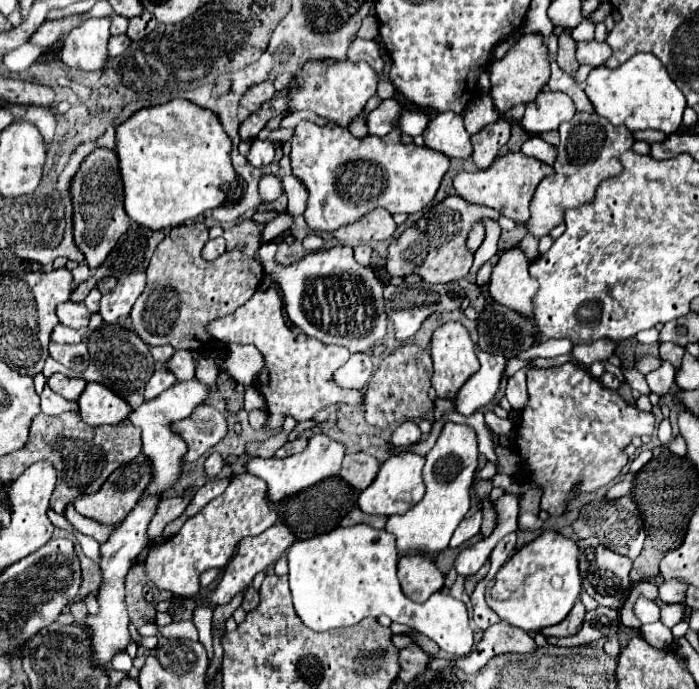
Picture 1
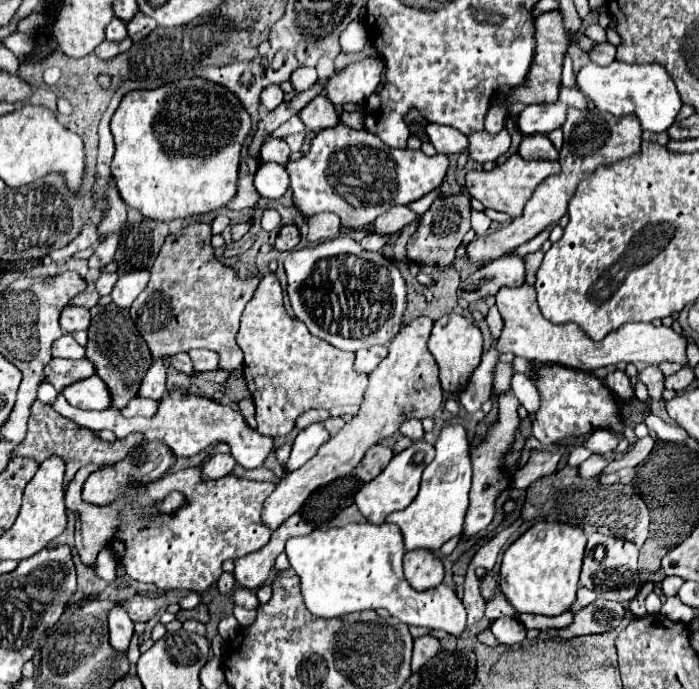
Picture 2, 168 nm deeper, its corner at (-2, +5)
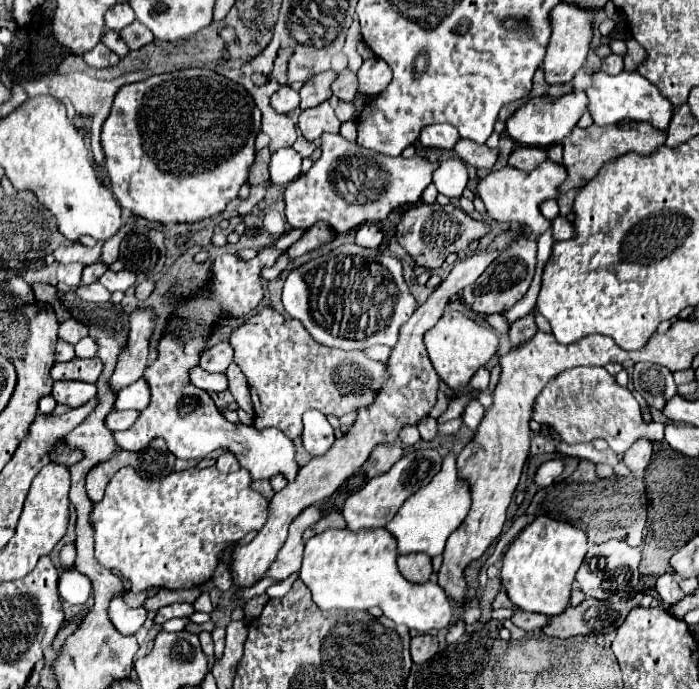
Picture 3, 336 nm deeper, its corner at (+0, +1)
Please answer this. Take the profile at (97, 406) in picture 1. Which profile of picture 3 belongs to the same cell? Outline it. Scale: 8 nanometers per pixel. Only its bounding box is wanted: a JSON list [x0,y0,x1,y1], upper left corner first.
[51,380,97,408]

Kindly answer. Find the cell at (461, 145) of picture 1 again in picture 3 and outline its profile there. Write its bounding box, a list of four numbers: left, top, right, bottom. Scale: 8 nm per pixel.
[419,124,459,150]

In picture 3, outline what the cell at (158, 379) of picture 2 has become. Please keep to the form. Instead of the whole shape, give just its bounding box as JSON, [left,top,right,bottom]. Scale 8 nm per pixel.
[115,378,149,410]

